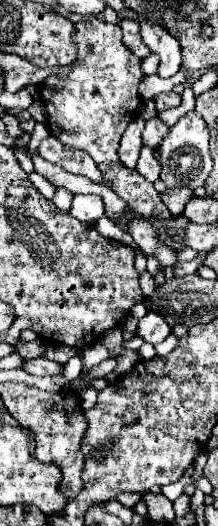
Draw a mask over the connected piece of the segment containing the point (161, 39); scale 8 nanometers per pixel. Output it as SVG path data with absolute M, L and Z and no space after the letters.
M141 16L139 24L141 24L143 42L149 46L151 52L157 52L161 56L157 74L163 78L169 78L175 72L179 72L179 68L181 68L179 40L175 40L175 36L171 36L171 32L167 32L167 28L163 28L159 22L143 20L143 16Z

